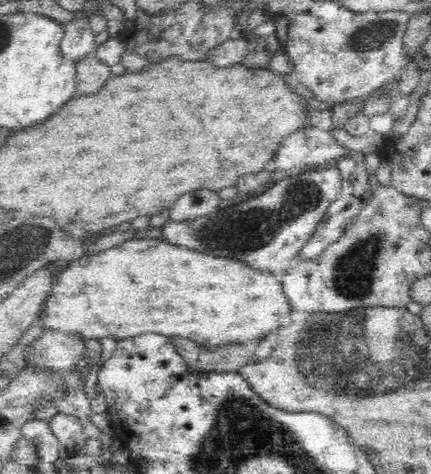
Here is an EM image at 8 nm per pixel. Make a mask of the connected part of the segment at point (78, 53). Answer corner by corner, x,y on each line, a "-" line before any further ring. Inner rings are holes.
80,18
64,24
65,35
61,42
62,53
65,60
76,63
86,55
94,54
96,45
96,32
90,27
88,19

